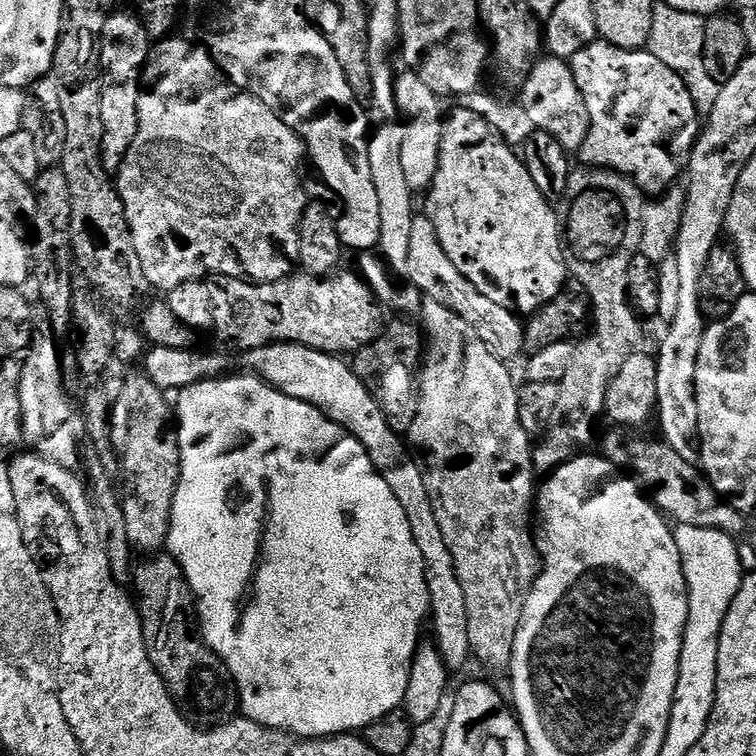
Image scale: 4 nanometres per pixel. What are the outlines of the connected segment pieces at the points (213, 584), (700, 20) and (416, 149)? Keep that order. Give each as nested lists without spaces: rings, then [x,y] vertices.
[[[232,375],[192,384],[179,393],[180,401],[175,401],[174,431],[180,443],[180,481],[174,494],[167,551],[179,562],[196,597],[198,627],[205,642],[232,675],[243,719],[297,738],[359,733],[378,718],[397,711],[404,703],[412,659],[422,643],[420,631],[423,628],[425,631],[430,616],[426,570],[418,542],[414,542],[414,534],[410,534],[406,510],[402,510],[390,486],[382,482],[366,450],[355,438],[342,434],[339,426],[314,406],[282,394],[259,376]]]
[[[657,2],[654,6],[654,26],[650,26],[650,38],[648,39],[647,51],[670,66],[678,78],[690,90],[690,98],[694,98],[694,106],[697,113],[707,114],[714,110],[714,102],[718,102],[720,84],[706,74],[706,62],[702,54],[702,42],[706,42],[705,17],[698,14],[690,14],[686,10],[674,10],[666,2]]]
[[[404,70],[396,76],[396,105],[402,117],[404,137],[402,138],[402,167],[406,182],[410,182],[413,193],[420,194],[432,187],[434,174],[438,172],[440,142],[444,133],[444,120],[440,116],[441,97],[437,96],[418,74]]]

